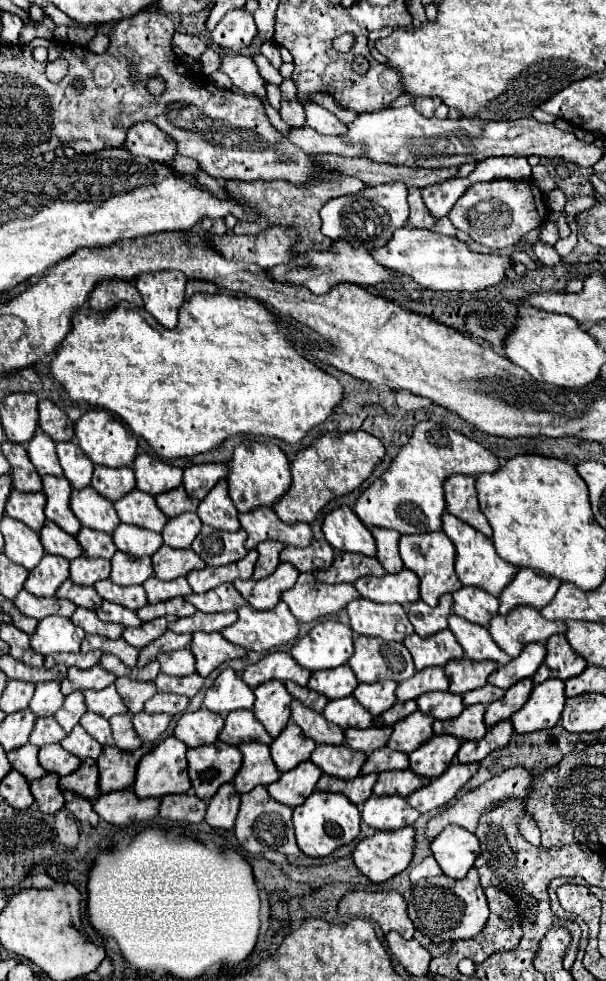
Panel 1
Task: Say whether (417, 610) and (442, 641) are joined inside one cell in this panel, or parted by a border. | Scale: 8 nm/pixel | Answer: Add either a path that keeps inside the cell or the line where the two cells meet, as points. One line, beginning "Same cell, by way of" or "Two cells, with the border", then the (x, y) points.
Two cells, with the border (415, 632), (419, 633), (422, 637), (429, 637), (434, 635), (434, 633), (438, 633), (438, 631), (443, 631), (444, 629), (448, 628)

